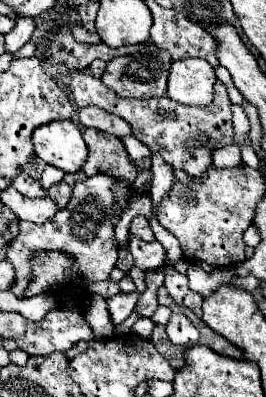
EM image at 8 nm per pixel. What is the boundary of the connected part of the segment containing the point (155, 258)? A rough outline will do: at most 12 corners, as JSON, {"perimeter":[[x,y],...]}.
{"perimeter":[[131,237],[129,251],[139,269],[159,269],[165,249],[157,240]]}

